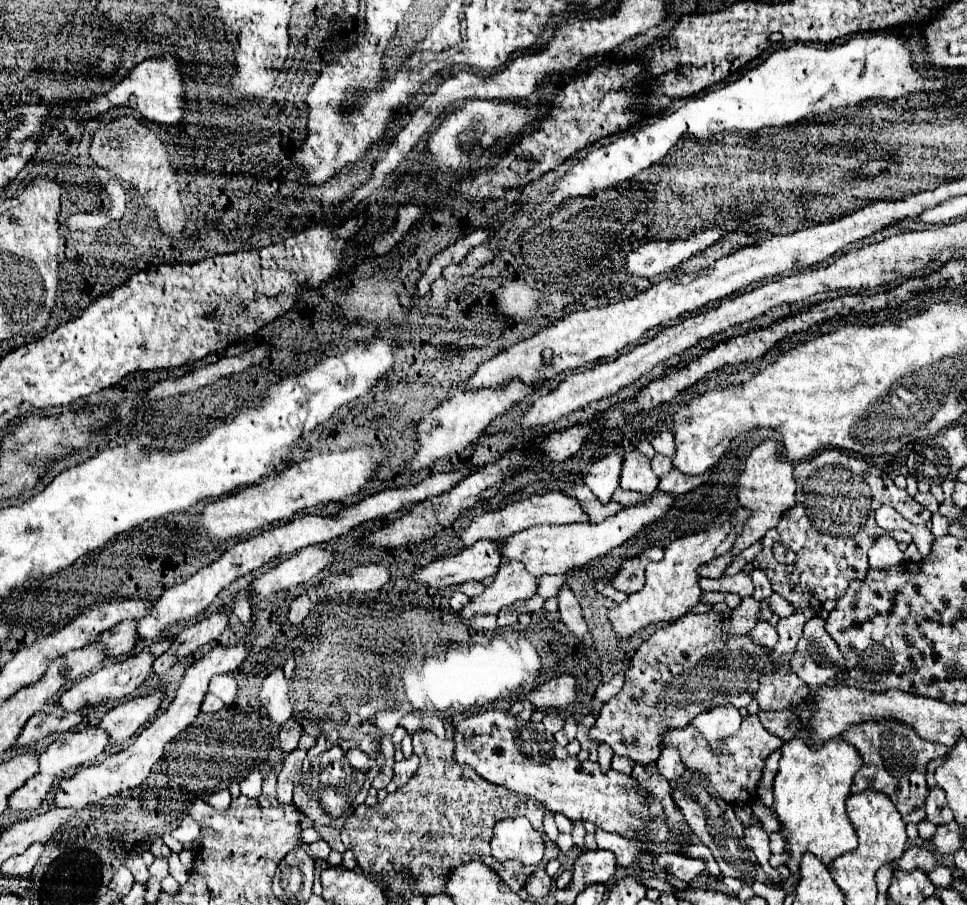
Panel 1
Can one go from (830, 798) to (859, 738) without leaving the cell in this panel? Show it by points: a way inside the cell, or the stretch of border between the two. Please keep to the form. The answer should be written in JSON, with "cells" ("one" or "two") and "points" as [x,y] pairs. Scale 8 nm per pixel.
{"cells":"two","points":[[839,739],[839,741],[852,744],[862,757],[862,765],[856,772],[852,782],[851,794]]}

